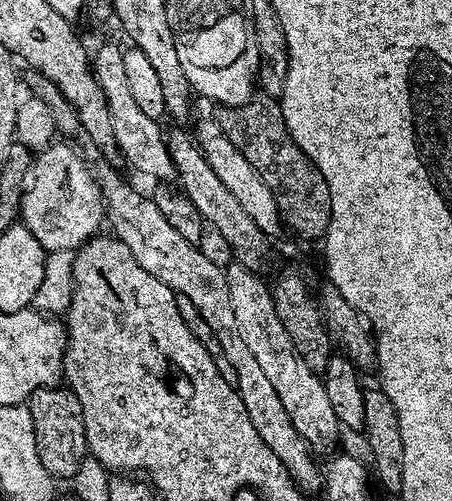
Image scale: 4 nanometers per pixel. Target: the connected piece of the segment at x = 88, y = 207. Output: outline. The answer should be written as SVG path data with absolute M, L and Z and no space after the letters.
M54 143L32 158L21 199L20 224L31 231L46 254L80 249L90 237L98 236L97 228L106 220L94 170L69 146L72 144L61 144L65 145Z

